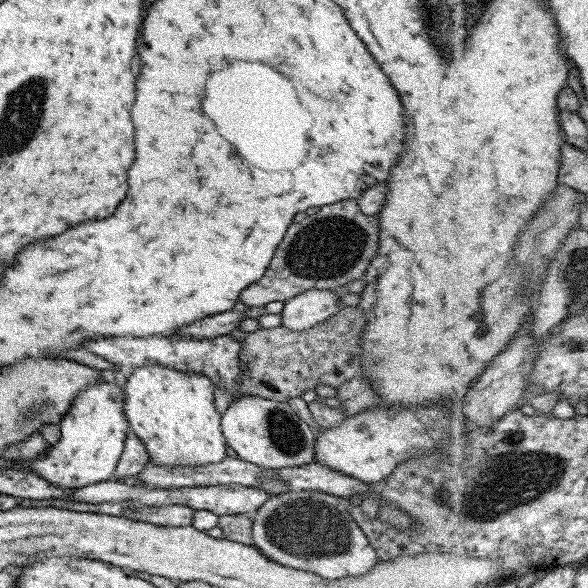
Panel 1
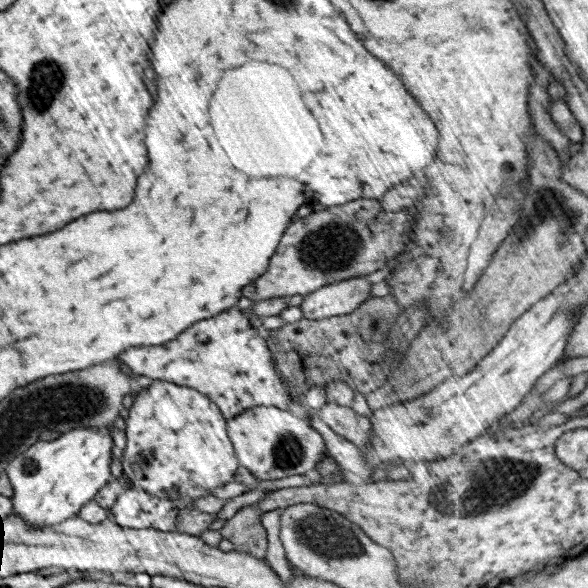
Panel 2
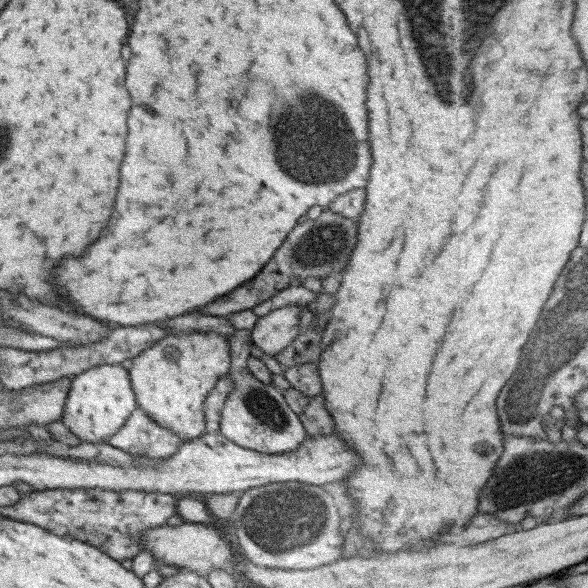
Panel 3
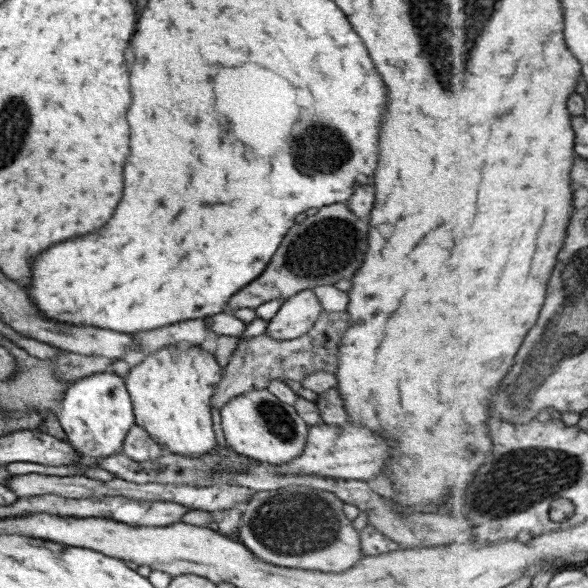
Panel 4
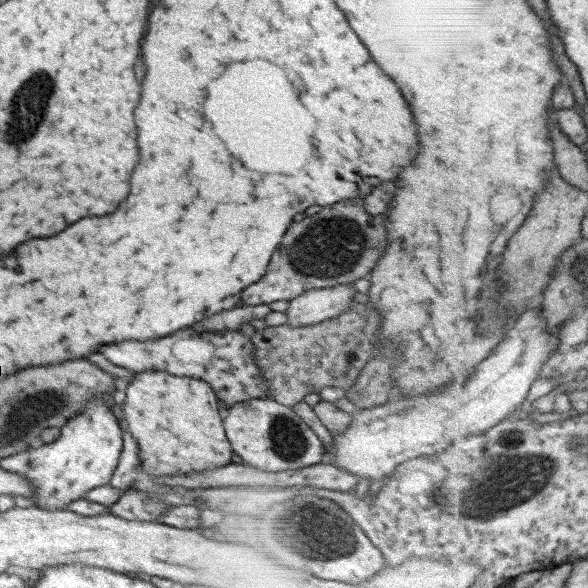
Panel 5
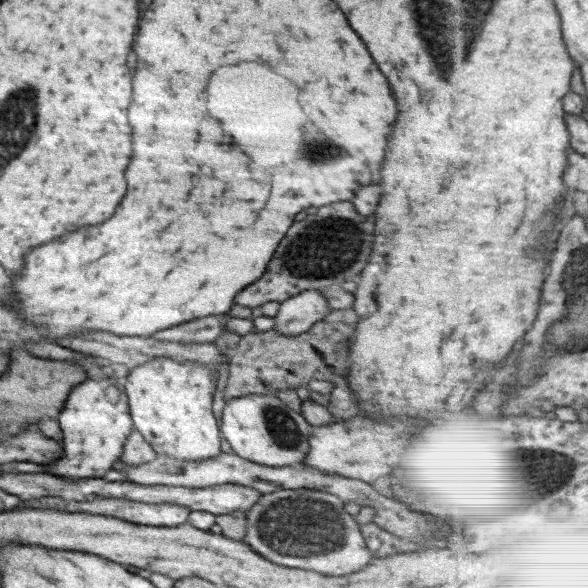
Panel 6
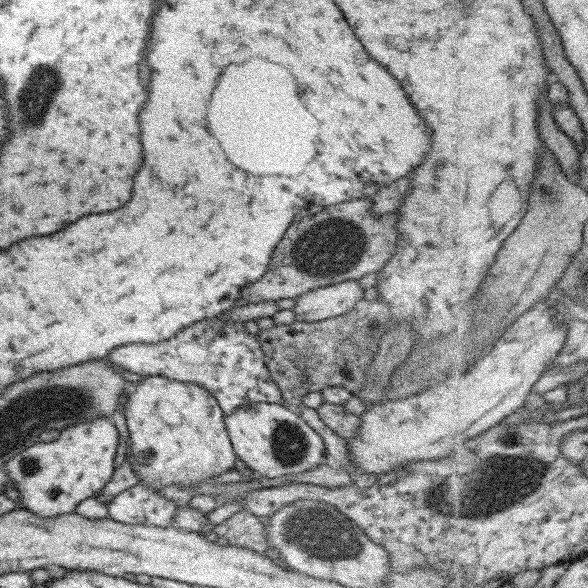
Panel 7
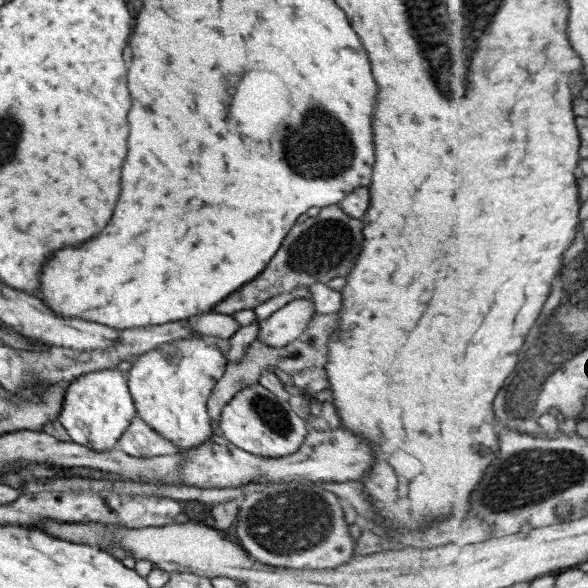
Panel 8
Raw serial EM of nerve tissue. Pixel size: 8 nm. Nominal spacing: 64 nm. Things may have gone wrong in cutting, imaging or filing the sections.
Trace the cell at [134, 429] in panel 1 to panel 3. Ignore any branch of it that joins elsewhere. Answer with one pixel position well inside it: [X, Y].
[171, 379]

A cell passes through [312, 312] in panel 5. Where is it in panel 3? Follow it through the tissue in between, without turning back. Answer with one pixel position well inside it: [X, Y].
[272, 333]

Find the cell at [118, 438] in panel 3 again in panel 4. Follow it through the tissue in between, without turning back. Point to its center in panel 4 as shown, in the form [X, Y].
[136, 444]

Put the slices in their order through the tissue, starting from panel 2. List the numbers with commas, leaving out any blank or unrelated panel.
2, 7, 5, 1, 6, 4, 8, 3

